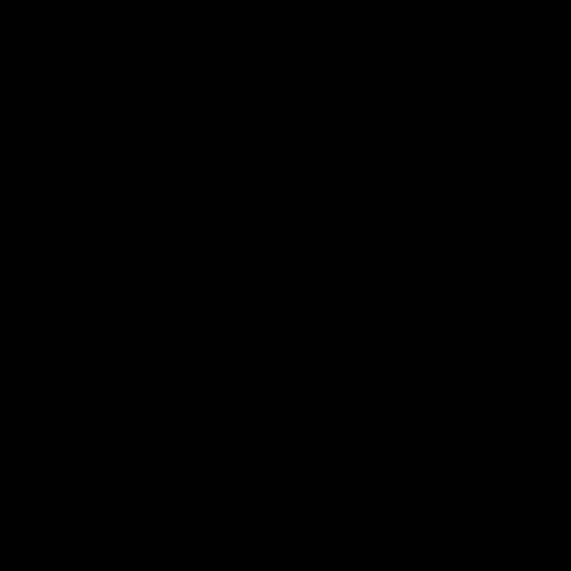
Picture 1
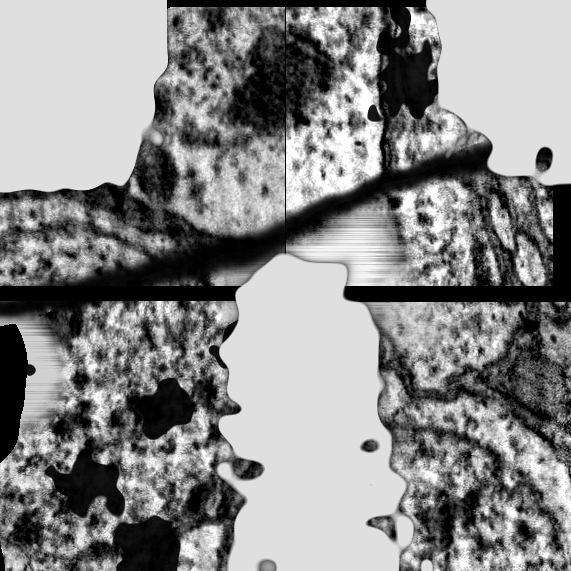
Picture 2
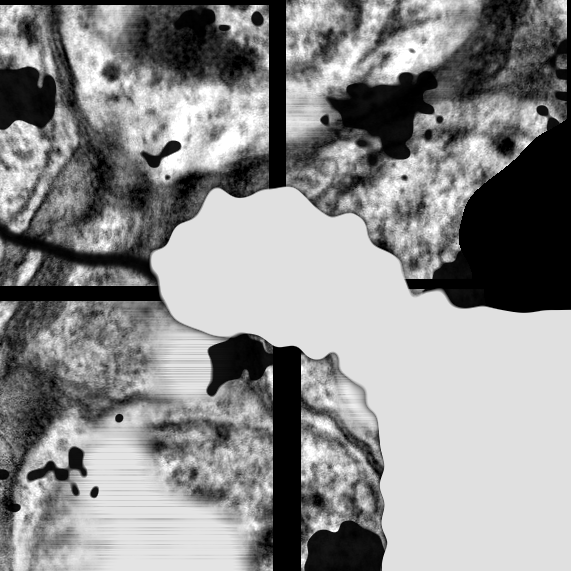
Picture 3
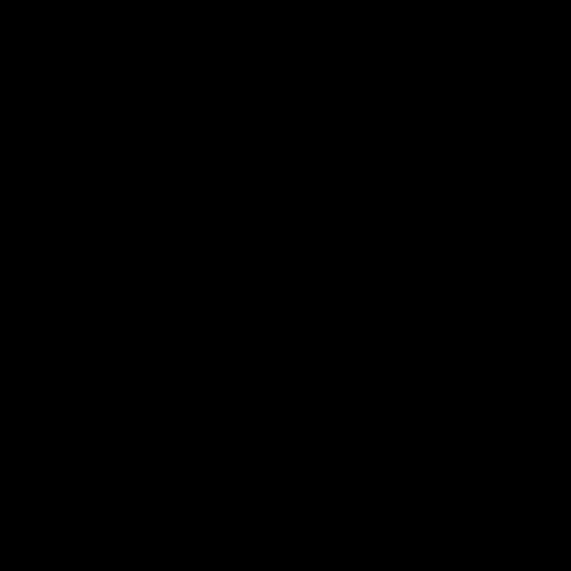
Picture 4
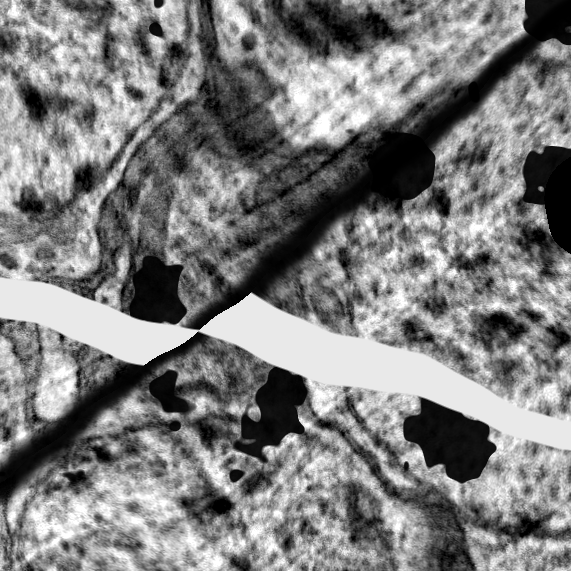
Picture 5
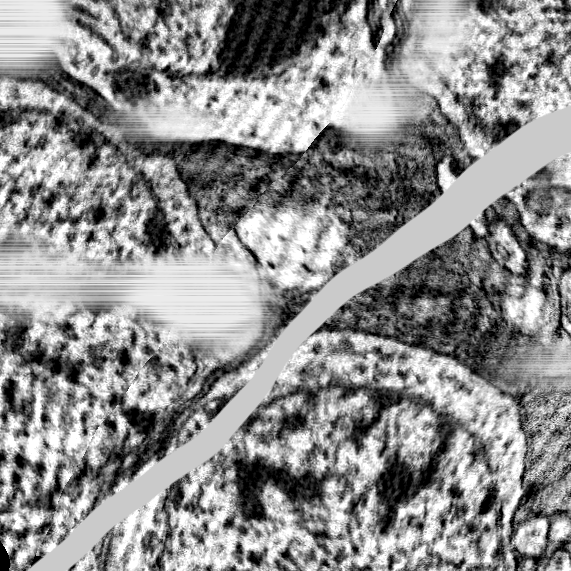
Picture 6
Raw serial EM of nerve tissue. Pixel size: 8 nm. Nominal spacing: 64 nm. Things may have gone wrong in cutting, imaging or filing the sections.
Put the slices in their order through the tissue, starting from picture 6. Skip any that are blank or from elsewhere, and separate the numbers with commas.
6, 2, 3, 5

